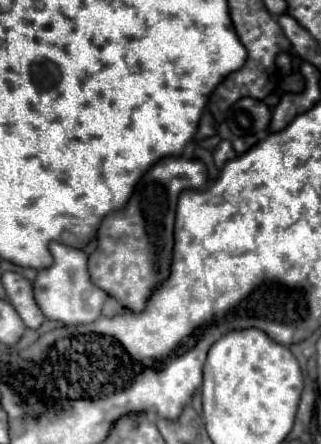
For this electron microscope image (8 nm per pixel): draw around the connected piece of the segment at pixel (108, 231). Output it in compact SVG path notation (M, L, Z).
M162 158L156 162L148 174L138 182L128 206L116 214L108 214L104 218L100 232L98 232L98 248L90 254L88 260L88 274L92 284L102 288L108 296L116 298L128 312L142 312L148 298L160 286L160 282L168 280L170 266L172 266L172 250L174 250L174 216L176 216L176 202L182 190L202 190L206 186L206 166L200 160L186 160L186 158Z

